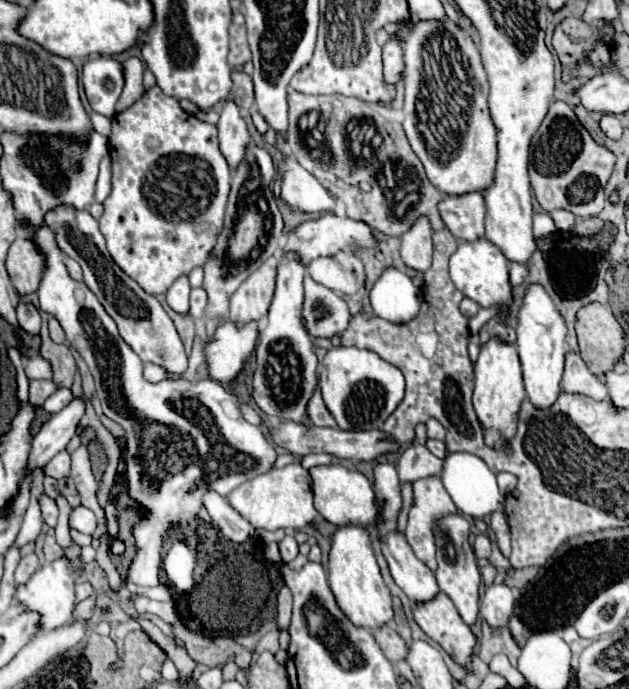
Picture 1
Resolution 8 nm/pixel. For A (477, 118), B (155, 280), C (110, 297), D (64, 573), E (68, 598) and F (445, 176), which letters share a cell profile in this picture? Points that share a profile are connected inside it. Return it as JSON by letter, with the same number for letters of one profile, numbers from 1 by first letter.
{"A":1,"B":2,"C":3,"D":4,"E":4,"F":1}

